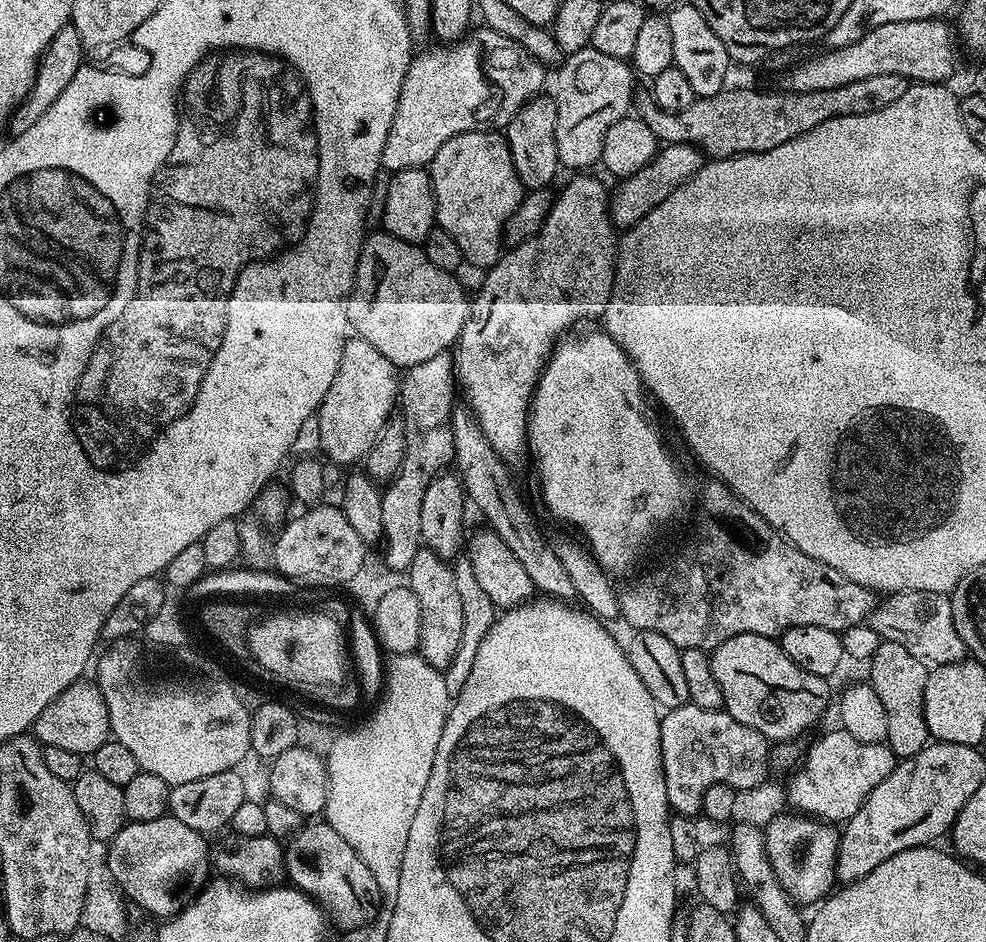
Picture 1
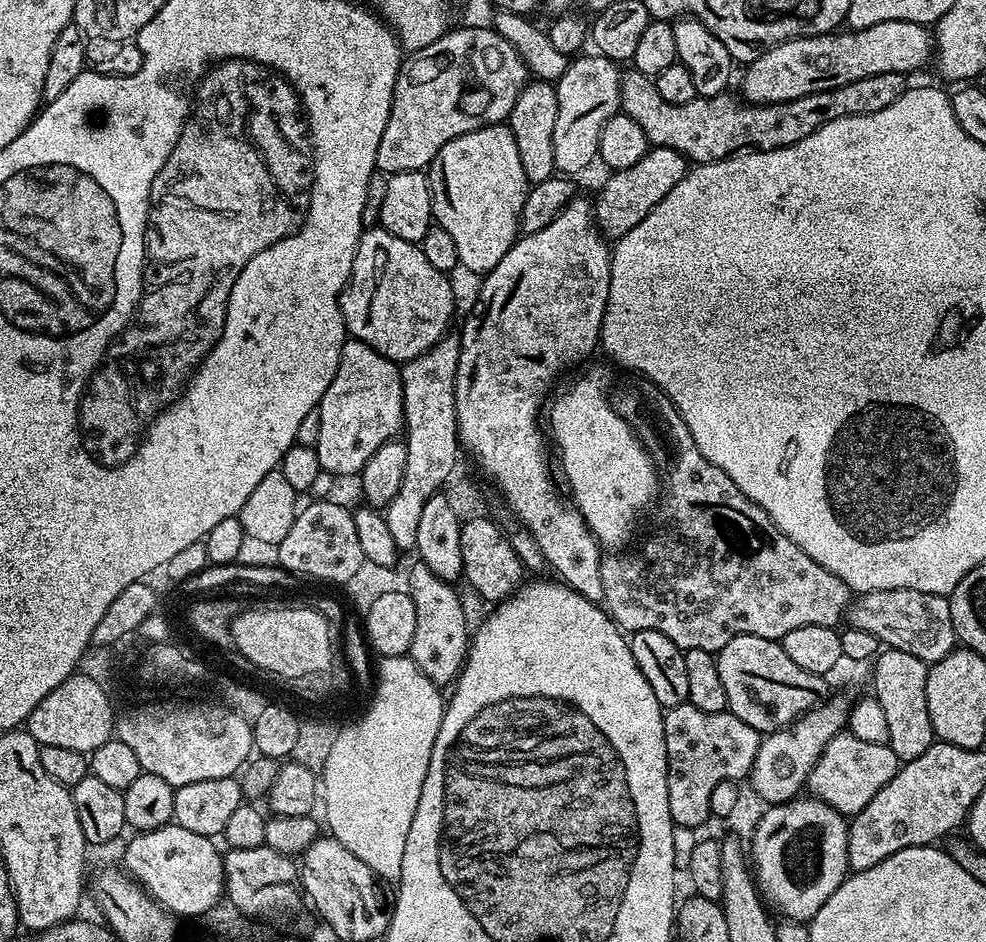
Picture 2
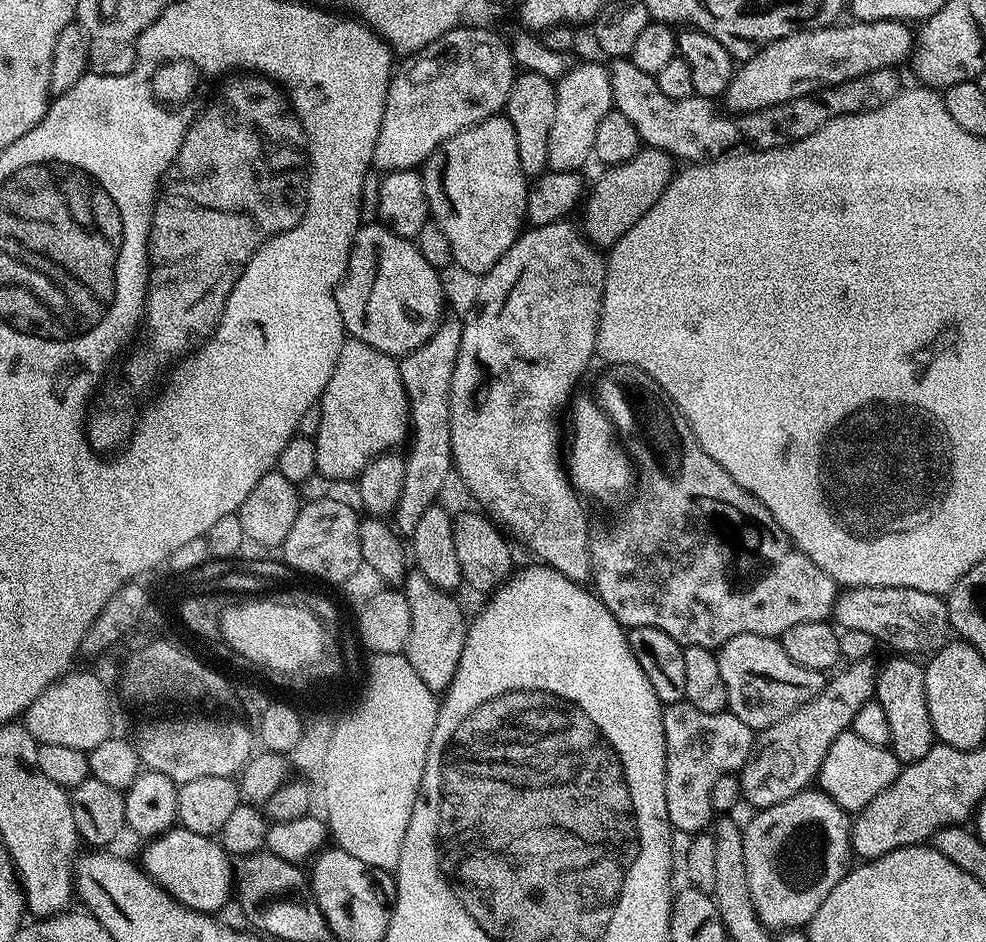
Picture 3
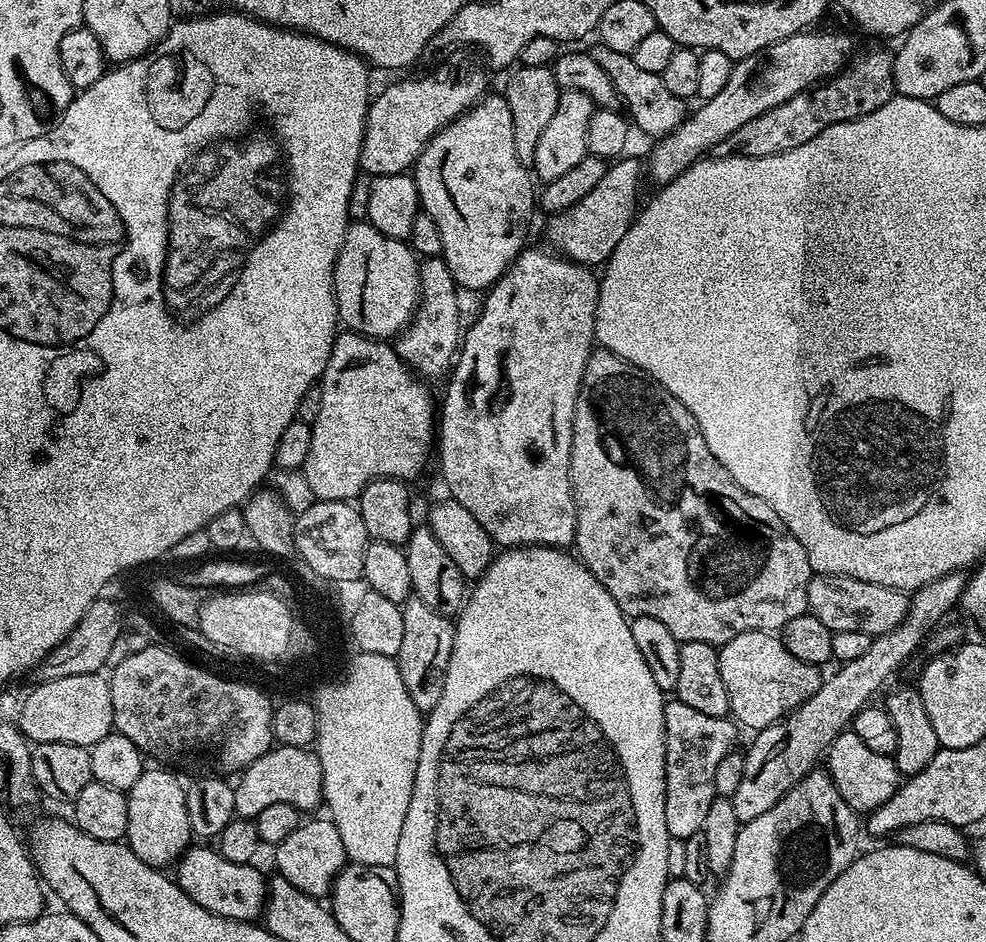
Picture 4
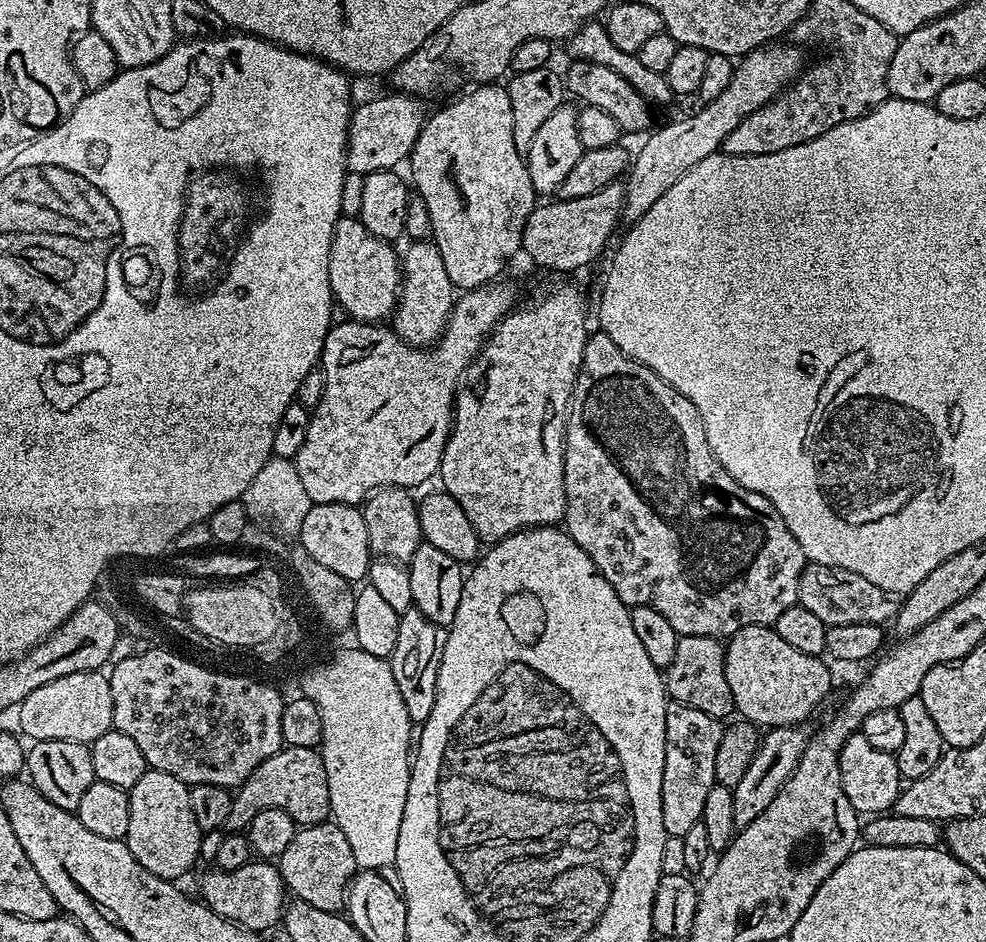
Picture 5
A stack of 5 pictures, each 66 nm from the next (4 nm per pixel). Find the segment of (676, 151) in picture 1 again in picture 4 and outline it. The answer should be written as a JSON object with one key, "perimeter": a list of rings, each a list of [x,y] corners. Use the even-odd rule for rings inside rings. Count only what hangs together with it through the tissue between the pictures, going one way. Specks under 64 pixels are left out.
{"perimeter":[[[617,159],[605,171],[602,182],[598,182],[598,186],[594,186],[586,198],[549,219],[552,221],[548,224],[548,240],[559,255],[585,266],[600,266],[612,257],[614,246],[622,242],[626,230],[638,215],[636,195],[640,192],[642,164],[641,161],[639,164],[636,160],[628,159]]]}

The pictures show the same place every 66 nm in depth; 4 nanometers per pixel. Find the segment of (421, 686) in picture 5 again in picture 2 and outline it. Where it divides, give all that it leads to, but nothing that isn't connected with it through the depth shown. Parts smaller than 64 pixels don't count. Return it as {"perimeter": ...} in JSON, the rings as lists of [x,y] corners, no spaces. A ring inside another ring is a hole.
{"perimeter":[[[419,562],[413,564],[413,568],[407,569],[407,593],[414,602],[414,642],[410,655],[418,666],[418,670],[422,670],[422,674],[426,674],[426,678],[430,678],[430,682],[448,686],[459,677],[460,670],[468,658],[470,643],[468,616],[464,613],[464,604],[460,601],[459,594],[452,589],[455,587],[449,581],[438,578],[438,574],[434,574],[434,570],[430,570],[424,564]]]}

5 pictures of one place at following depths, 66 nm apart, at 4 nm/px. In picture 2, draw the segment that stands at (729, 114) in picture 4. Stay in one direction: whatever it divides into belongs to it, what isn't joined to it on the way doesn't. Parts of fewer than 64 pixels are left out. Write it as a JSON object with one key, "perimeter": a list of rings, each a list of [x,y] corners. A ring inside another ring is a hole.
{"perimeter":[[[905,20],[878,22],[869,28],[823,36],[795,36],[792,40],[775,44],[745,67],[748,69],[740,88],[749,105],[781,104],[815,92],[841,88],[874,74],[911,74],[927,60],[929,63],[933,56],[934,36],[925,25]]]}

